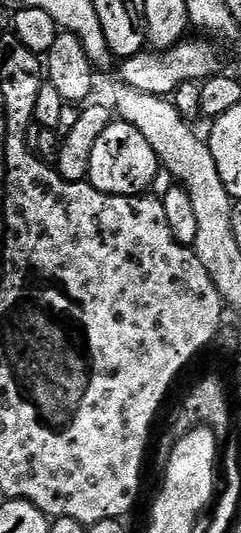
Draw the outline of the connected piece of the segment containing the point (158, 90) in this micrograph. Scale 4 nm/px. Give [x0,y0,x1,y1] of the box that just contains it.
[119,38,221,98]

